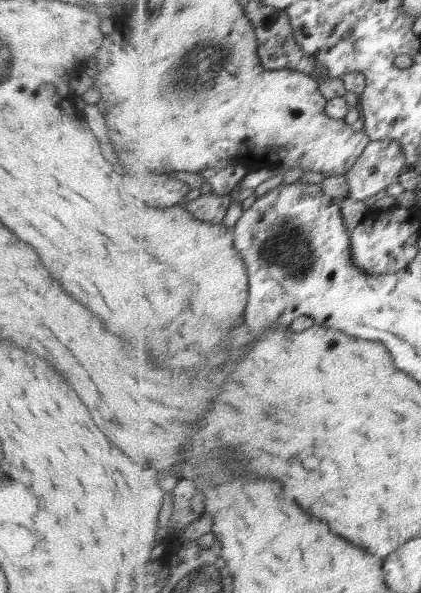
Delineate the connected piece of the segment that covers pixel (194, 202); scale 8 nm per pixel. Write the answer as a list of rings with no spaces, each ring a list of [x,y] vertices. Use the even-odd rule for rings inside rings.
[[[208,193],[205,195],[194,195],[189,198],[187,209],[195,215],[196,219],[200,219],[213,224],[223,224],[225,215],[231,207],[231,194],[229,195],[213,195]]]

